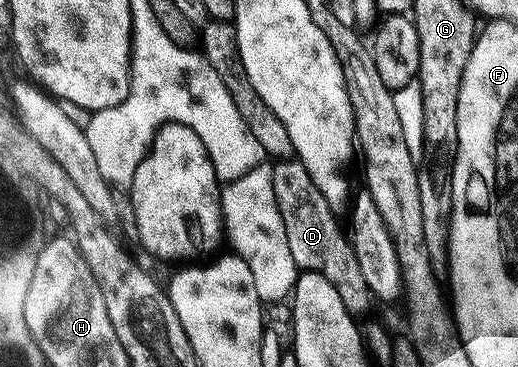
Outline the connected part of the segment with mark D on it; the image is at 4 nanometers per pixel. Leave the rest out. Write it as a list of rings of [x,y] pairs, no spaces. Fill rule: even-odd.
[[[292,158],[278,161],[272,167],[271,173],[273,174],[273,194],[277,198],[277,206],[281,210],[281,222],[285,226],[285,238],[289,238],[289,254],[293,254],[295,267],[304,272],[320,272],[325,278],[329,278],[329,282],[333,282],[341,302],[345,302],[345,310],[349,310],[351,315],[356,318],[362,318],[370,310],[371,304],[373,305],[371,291],[364,276],[361,275],[361,266],[357,262],[354,249],[351,248],[350,239],[344,234],[344,231],[342,234],[339,230],[333,209],[325,202],[321,190],[317,190],[313,178],[309,178],[309,170],[305,170],[305,166],[298,158]]]

